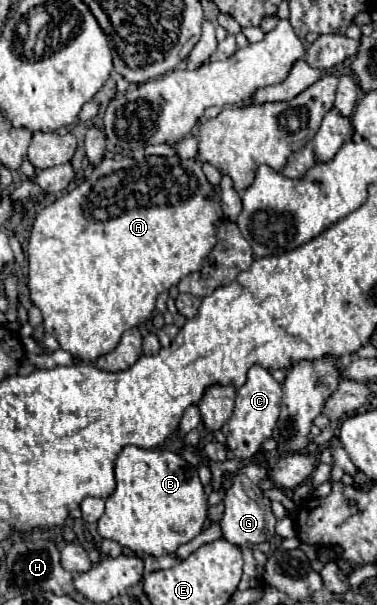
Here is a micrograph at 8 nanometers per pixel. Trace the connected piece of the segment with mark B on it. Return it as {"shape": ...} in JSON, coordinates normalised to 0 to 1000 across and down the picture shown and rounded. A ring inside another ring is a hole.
{"shape":[[[334,737],[308,757],[308,810],[281,826],[281,846],[260,860],[260,879],[271,889],[292,889],[371,919],[435,919],[467,912],[477,899],[504,896],[536,879],[546,843],[552,823],[515,770],[504,770],[488,757],[451,744],[387,744],[366,737]]]}

